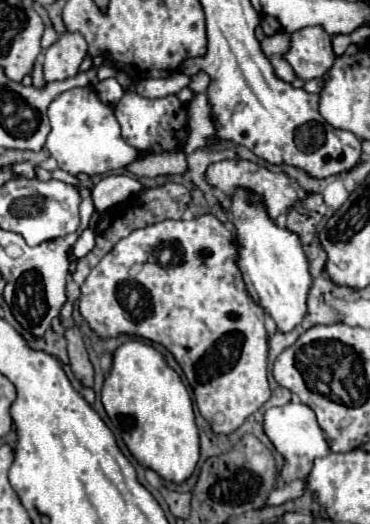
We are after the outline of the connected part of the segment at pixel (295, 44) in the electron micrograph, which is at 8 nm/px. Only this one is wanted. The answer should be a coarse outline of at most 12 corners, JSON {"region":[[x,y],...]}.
{"region":[[322,26],[292,34],[286,60],[312,80],[336,54]]}

